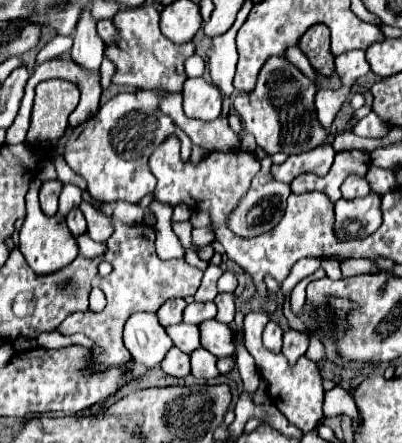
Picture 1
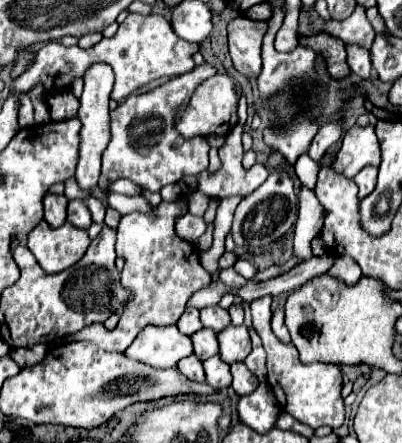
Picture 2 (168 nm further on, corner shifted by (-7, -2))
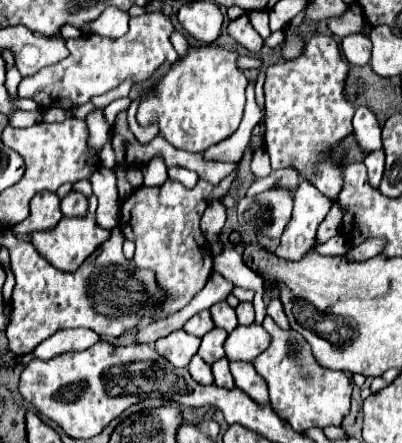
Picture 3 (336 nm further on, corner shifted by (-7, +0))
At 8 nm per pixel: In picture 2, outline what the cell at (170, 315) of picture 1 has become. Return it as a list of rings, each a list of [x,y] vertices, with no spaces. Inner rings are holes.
[[[186,307],[186,311],[180,315],[176,327],[178,327],[178,331],[184,333],[184,335],[192,335],[192,333],[196,333],[198,329],[202,329],[202,323],[200,323],[200,319],[198,319],[198,309],[196,309],[196,307]]]

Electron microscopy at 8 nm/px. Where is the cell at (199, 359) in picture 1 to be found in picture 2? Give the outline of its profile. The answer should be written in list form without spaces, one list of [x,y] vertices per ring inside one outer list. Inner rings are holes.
[[[218,355],[204,361],[204,371],[206,371],[206,385],[210,385],[214,389],[230,387],[230,383],[232,383],[230,365],[224,363]]]

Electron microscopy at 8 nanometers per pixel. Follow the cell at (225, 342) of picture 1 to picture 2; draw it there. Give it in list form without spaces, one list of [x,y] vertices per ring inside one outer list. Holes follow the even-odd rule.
[[[228,325],[226,329],[222,329],[218,333],[218,345],[220,345],[220,359],[226,363],[234,363],[234,361],[244,361],[246,355],[250,353],[252,345],[250,345],[250,337],[248,337],[248,329],[244,325],[234,327]]]

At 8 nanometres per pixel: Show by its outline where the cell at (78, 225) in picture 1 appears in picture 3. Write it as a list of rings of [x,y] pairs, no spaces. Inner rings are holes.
[[[70,191],[62,199],[62,213],[64,217],[84,217],[88,213],[88,199],[78,191]]]

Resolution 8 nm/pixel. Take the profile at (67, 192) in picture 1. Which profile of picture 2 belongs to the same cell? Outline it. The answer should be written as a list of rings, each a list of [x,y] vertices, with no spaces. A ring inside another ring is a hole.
[[[94,63],[86,69],[84,73],[84,91],[80,97],[80,111],[78,111],[78,119],[82,121],[82,143],[80,143],[80,161],[78,161],[78,169],[76,169],[76,181],[78,187],[84,193],[90,193],[92,187],[96,187],[98,183],[98,175],[100,175],[100,155],[104,151],[104,147],[108,145],[108,99],[110,99],[110,91],[114,85],[114,73],[112,67],[108,63]]]

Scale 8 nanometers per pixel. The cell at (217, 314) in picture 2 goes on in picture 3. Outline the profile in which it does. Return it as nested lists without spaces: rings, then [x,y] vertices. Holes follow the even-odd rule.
[[[218,301],[216,305],[212,305],[212,307],[210,307],[210,313],[212,313],[212,319],[214,319],[216,327],[226,329],[228,333],[238,327],[236,311],[234,311],[226,301]]]

